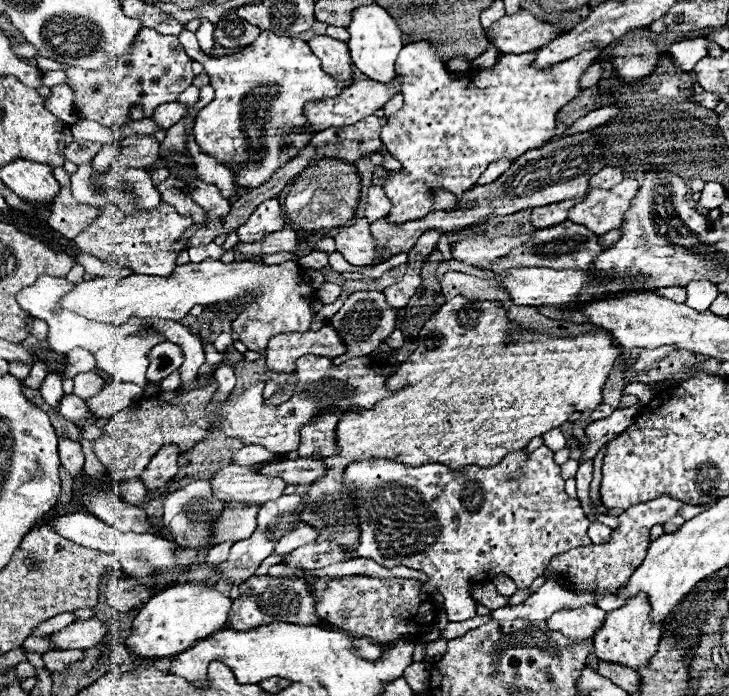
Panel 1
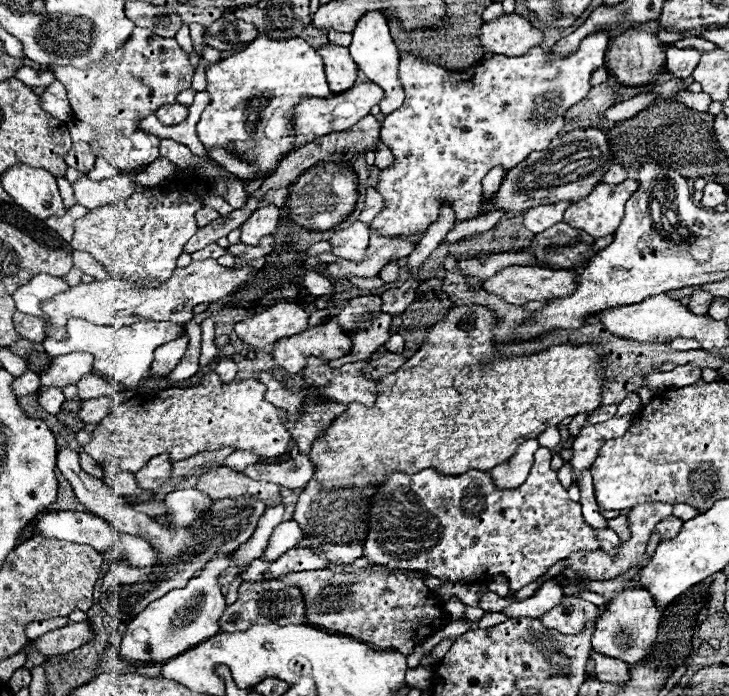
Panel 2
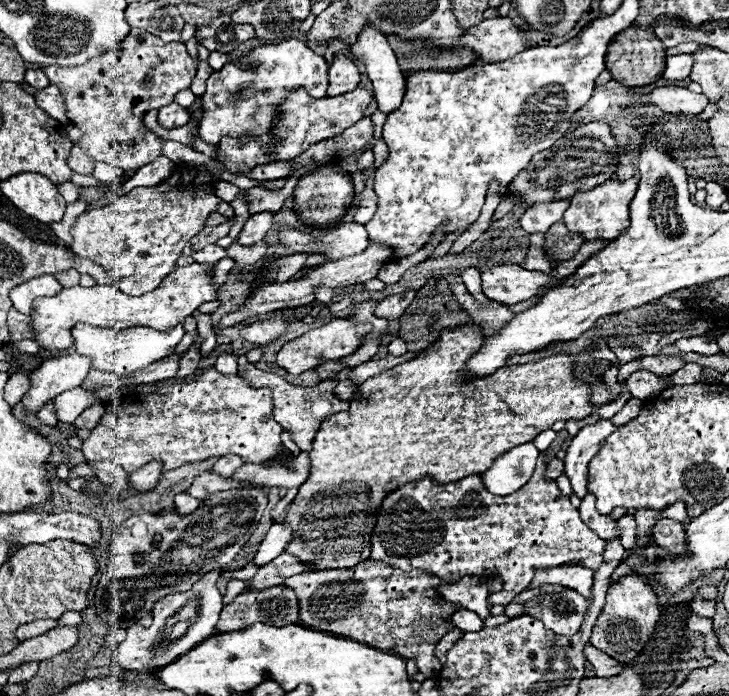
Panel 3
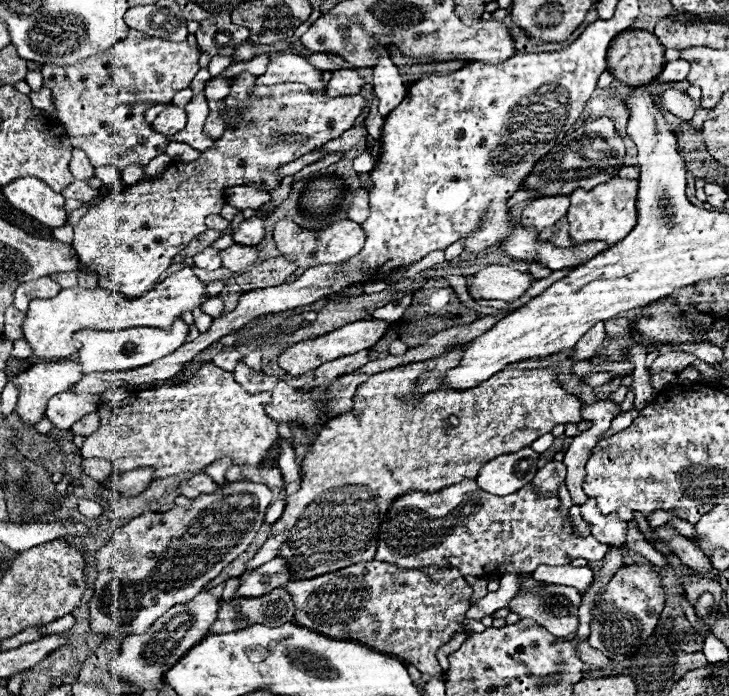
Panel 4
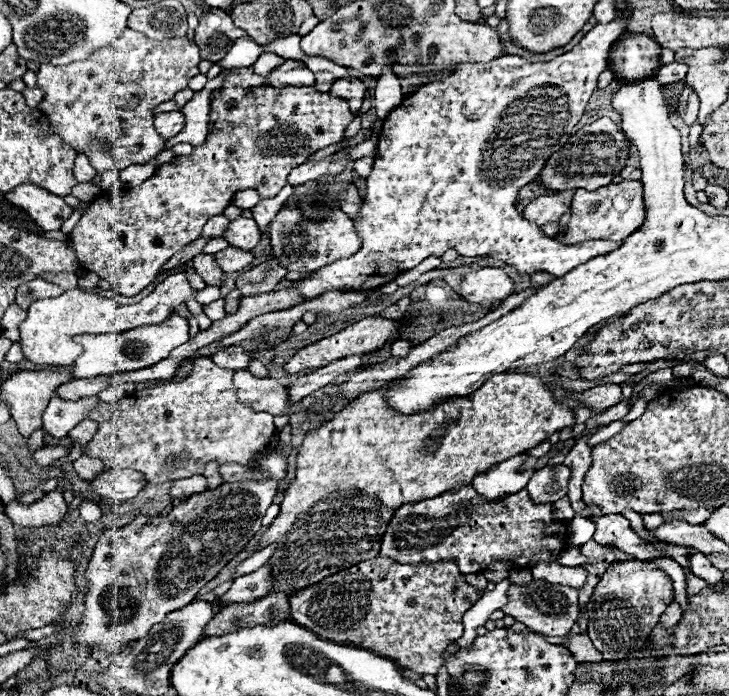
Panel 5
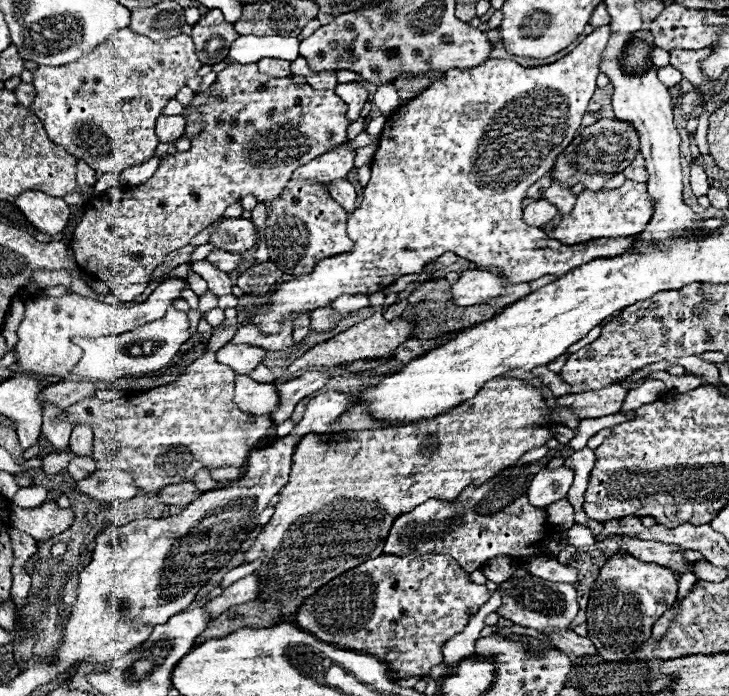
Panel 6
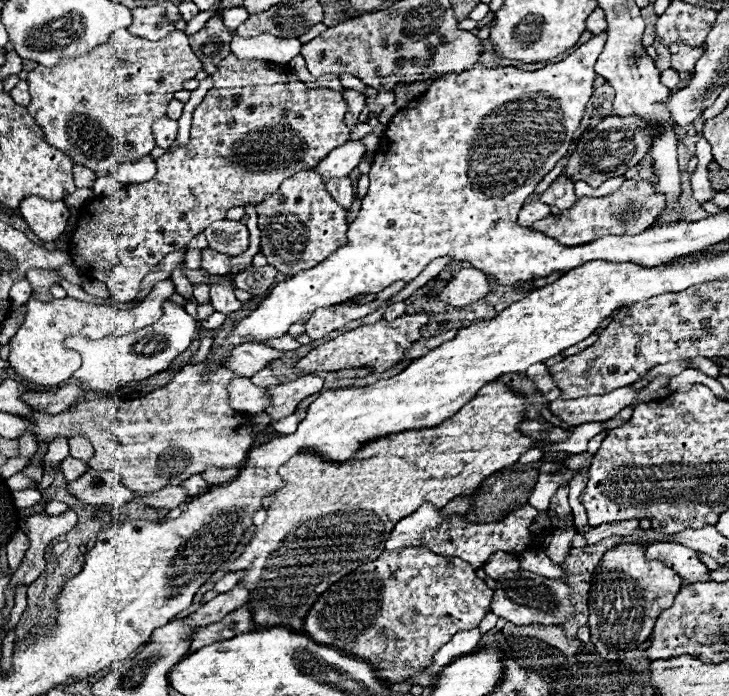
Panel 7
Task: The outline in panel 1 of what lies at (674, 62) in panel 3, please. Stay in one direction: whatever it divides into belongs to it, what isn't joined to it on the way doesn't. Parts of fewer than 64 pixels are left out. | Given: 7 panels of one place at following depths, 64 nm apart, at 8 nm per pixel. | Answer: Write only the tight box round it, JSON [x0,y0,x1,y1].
[668,36,710,72]

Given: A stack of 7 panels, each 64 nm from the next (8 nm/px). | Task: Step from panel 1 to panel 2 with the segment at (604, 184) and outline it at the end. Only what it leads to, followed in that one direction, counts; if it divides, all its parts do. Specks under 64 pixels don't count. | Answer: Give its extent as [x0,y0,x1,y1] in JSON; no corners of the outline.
[602,164,628,184]

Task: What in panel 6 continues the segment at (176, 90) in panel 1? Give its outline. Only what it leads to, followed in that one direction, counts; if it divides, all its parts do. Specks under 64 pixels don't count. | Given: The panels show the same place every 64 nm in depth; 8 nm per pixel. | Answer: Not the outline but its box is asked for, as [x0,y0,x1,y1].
[28,28,202,174]

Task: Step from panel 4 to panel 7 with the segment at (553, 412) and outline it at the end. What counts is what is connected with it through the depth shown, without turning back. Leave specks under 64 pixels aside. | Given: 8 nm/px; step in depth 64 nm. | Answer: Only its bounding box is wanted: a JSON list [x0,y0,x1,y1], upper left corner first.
[228,382,534,634]

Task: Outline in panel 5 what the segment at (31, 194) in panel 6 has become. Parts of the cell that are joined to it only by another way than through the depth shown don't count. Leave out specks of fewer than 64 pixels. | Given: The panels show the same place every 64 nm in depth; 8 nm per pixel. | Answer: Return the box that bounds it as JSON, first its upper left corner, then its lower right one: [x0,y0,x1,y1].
[6,184,72,232]

